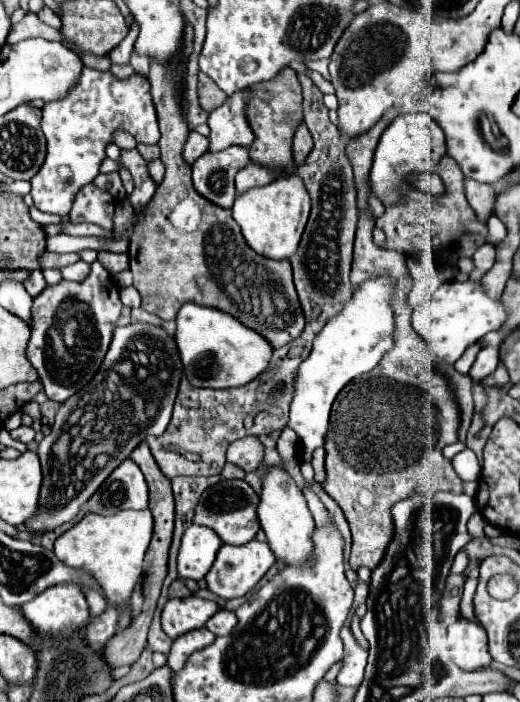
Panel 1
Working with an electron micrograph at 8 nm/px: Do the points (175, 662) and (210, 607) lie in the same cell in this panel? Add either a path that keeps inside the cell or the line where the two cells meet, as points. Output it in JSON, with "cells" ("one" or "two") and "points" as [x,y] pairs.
{"cells":"two","points":[[173,640],[181,637],[184,633],[205,627]]}

